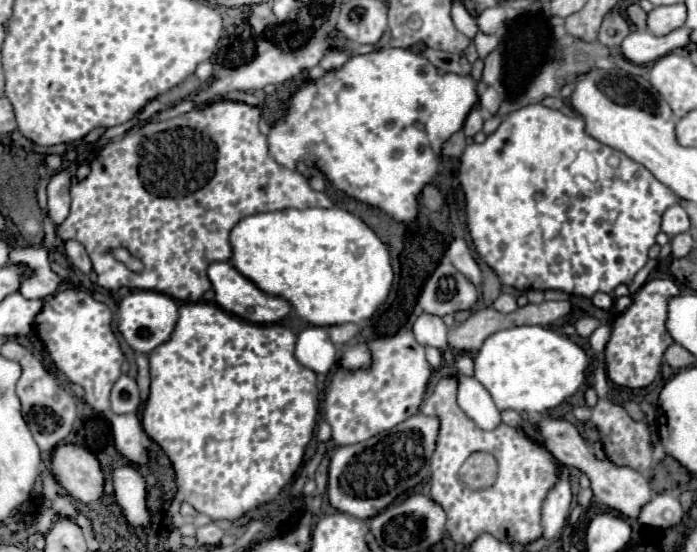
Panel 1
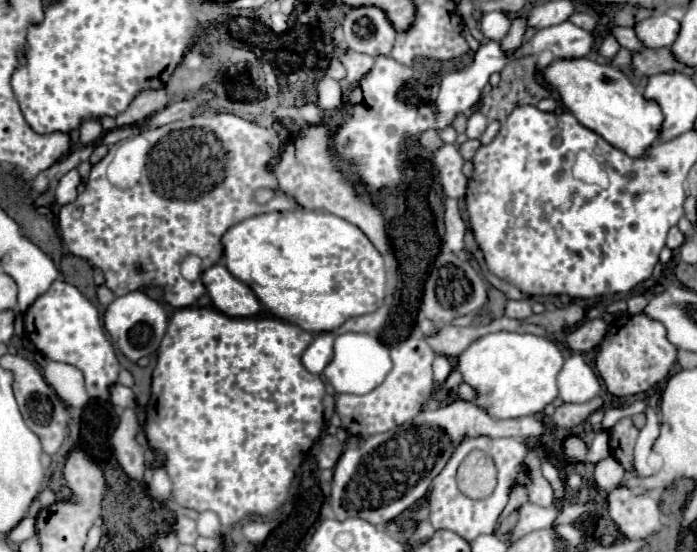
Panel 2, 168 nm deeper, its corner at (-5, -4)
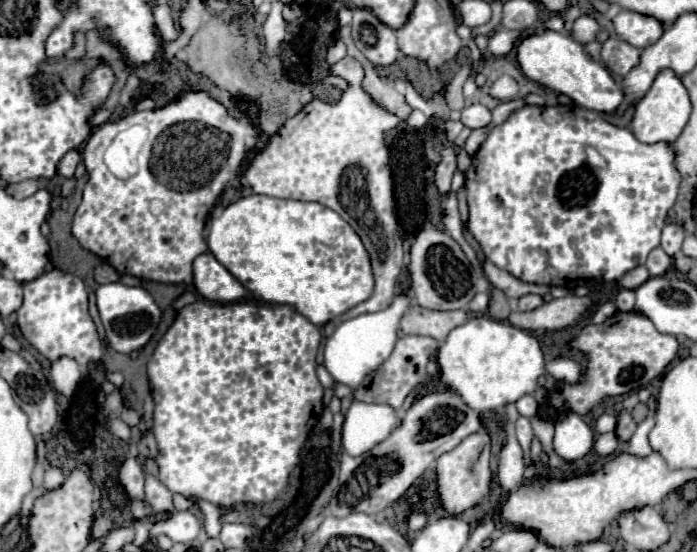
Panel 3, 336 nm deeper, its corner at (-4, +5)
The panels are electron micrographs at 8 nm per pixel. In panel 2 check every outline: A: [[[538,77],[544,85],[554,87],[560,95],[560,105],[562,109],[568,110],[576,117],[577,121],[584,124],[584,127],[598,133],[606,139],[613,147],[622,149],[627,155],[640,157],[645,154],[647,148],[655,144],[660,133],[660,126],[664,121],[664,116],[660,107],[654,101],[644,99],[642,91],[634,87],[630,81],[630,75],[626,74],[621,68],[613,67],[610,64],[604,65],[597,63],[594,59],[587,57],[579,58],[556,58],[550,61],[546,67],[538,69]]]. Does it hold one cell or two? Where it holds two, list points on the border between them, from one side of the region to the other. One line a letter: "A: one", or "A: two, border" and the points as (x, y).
A: one

